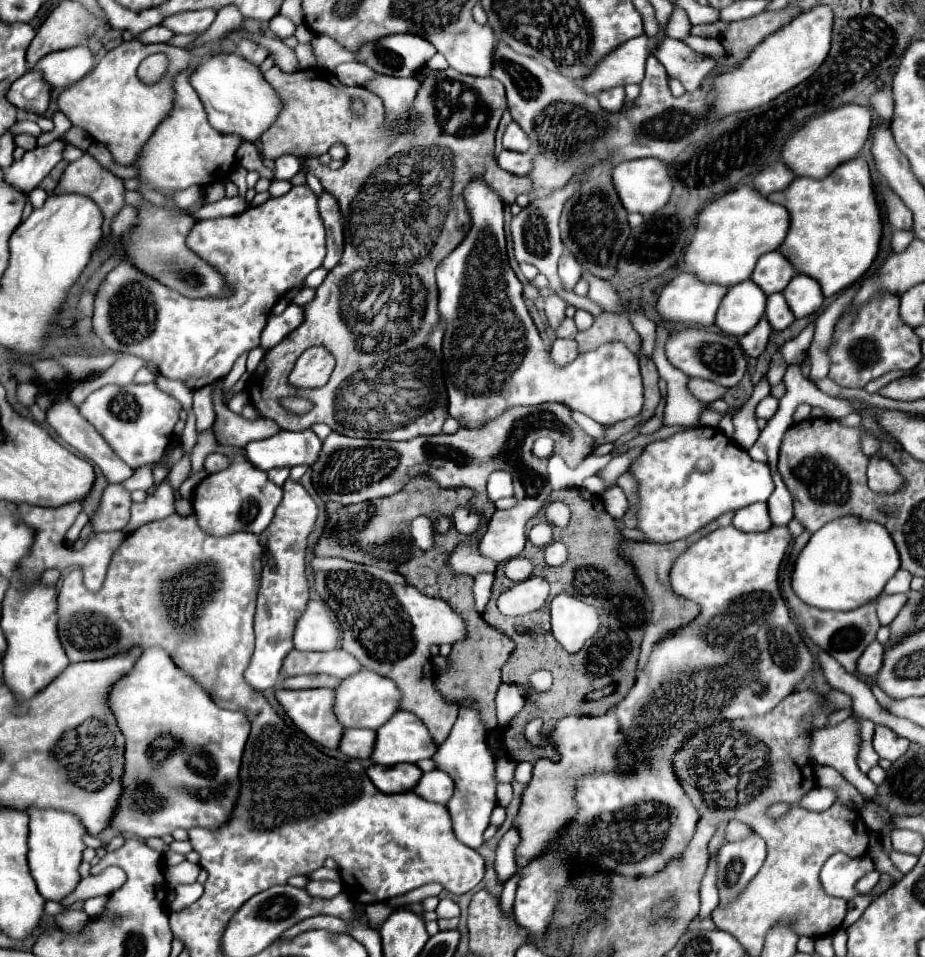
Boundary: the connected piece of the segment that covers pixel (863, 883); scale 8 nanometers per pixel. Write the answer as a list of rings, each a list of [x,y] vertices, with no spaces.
[[[872,871],[872,873],[864,875],[864,877],[854,885],[854,889],[856,889],[858,893],[870,893],[870,891],[876,887],[878,881],[880,881],[880,873],[878,873],[878,871]]]

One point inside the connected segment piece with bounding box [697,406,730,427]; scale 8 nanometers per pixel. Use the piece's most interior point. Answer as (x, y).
(709, 418)

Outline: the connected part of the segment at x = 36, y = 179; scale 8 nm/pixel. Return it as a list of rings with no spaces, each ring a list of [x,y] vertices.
[[[52,141],[44,147],[34,147],[20,161],[6,169],[6,181],[20,191],[32,191],[38,183],[62,161],[64,141]]]

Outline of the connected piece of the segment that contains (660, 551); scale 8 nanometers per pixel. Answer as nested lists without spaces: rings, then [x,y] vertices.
[[[692,533],[690,537],[674,541],[674,543],[668,543],[668,545],[660,545],[660,543],[652,543],[652,541],[630,541],[630,539],[622,539],[616,545],[616,553],[634,567],[636,577],[640,579],[640,583],[642,583],[642,587],[644,587],[650,603],[652,603],[652,619],[646,625],[646,635],[644,635],[644,641],[642,641],[638,673],[640,673],[642,665],[646,663],[646,657],[650,655],[650,649],[652,649],[654,641],[658,641],[670,629],[678,629],[678,627],[690,623],[698,615],[698,605],[674,595],[674,591],[670,589],[670,581],[668,581],[668,573],[670,573],[670,565],[674,563],[674,557],[678,557],[686,547],[690,547],[698,539],[700,537],[696,533]]]

